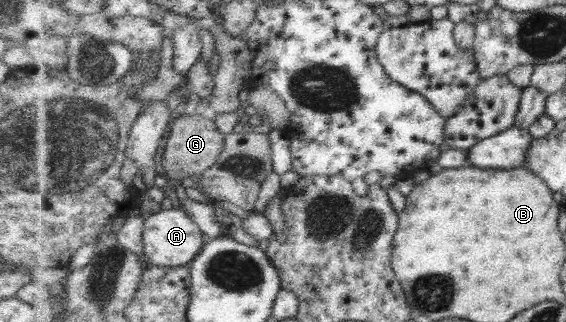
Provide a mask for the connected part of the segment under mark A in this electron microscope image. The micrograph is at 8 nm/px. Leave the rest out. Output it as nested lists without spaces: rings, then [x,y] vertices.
[[[163,206],[156,213],[145,215],[144,219],[144,254],[147,264],[159,267],[179,267],[189,265],[202,252],[203,238],[199,226],[191,220],[191,216],[183,209]]]

